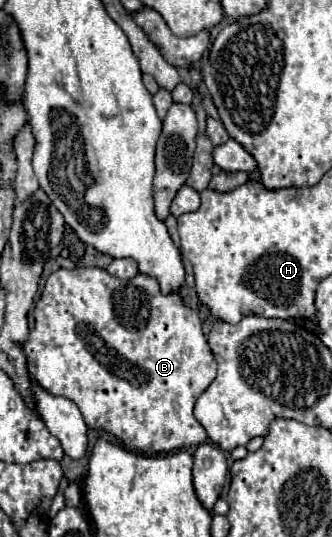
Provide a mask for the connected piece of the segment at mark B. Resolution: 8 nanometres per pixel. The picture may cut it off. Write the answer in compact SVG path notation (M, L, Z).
M80 267L80 269L58 269L54 271L44 285L44 291L40 295L40 301L34 307L34 327L28 333L28 339L22 343L22 351L28 361L28 371L34 375L34 379L52 395L62 395L72 399L86 425L92 429L104 429L118 437L128 449L138 449L146 453L168 453L174 449L184 449L188 445L200 445L200 435L206 435L204 427L200 421L194 417L194 403L196 399L210 387L212 379L216 379L216 359L208 347L208 341L202 331L202 323L196 311L184 305L180 295L162 295L160 287L154 277L148 275L136 275L128 281L112 277L106 269L96 269L96 267Z

